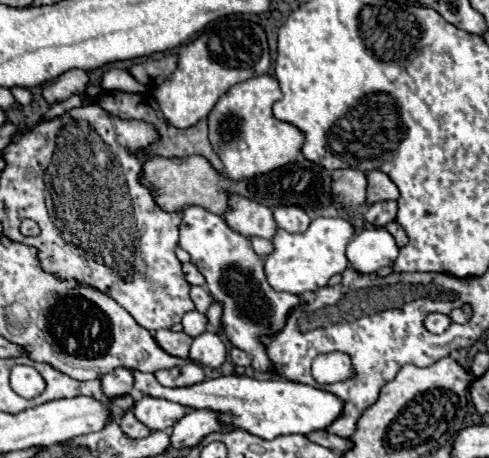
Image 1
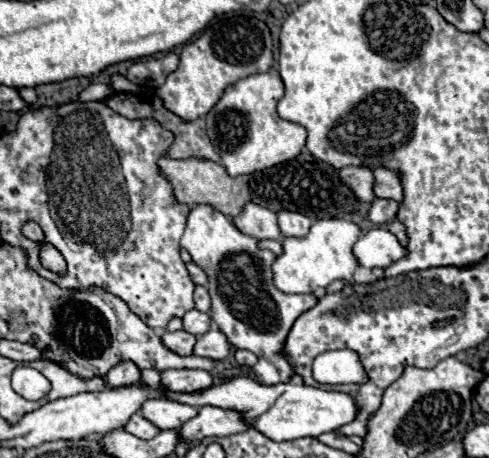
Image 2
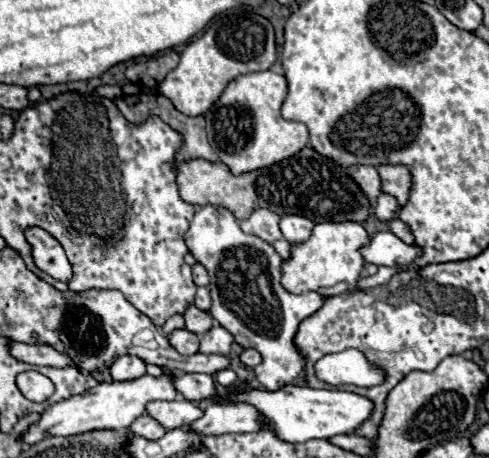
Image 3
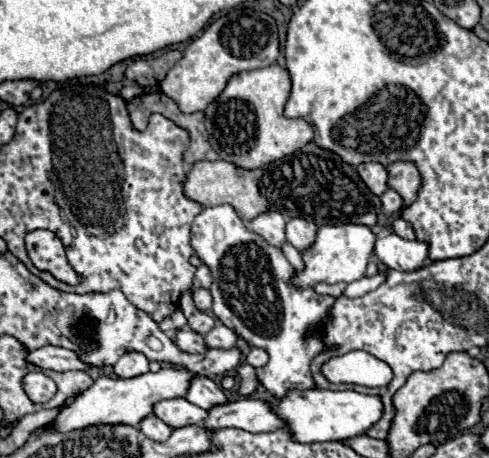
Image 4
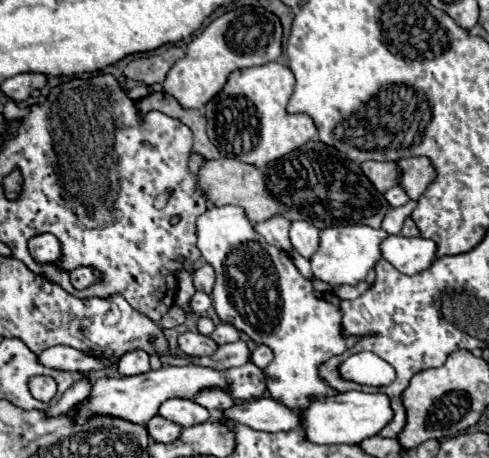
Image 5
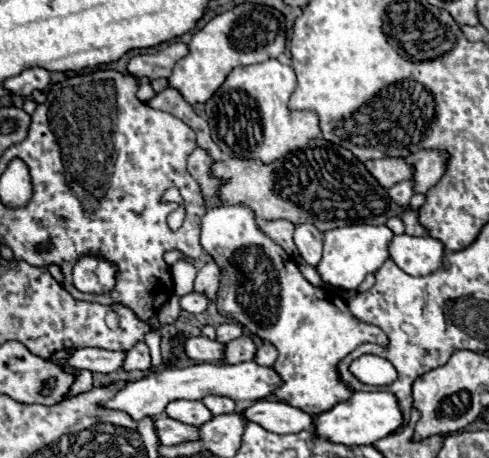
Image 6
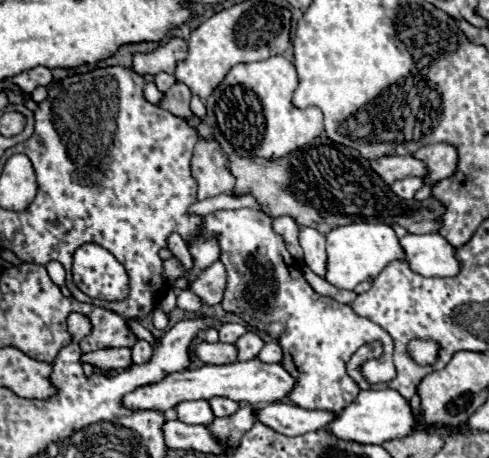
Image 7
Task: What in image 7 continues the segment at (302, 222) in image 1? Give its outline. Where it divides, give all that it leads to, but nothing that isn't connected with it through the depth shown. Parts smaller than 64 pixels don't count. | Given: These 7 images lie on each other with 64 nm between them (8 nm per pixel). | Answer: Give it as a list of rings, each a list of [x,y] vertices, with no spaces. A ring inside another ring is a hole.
[[[300,228],[300,246],[304,250],[304,264],[316,272],[318,276],[324,276],[324,264],[326,264],[326,240],[324,234],[316,232],[314,228]]]

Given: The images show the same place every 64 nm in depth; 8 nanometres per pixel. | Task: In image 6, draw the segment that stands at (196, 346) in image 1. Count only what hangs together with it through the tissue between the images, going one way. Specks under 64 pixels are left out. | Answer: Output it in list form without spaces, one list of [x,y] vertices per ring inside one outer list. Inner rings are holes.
[[[226,322],[226,324],[220,324],[220,326],[216,328],[216,340],[218,340],[220,344],[226,344],[226,342],[230,342],[230,340],[234,340],[234,338],[240,338],[242,332],[244,332],[244,330],[240,328],[240,324]]]

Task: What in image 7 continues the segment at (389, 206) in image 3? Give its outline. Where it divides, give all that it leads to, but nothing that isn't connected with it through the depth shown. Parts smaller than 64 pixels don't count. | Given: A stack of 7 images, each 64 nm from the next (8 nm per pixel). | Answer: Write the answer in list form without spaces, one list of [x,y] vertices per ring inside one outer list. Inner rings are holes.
[[[404,178],[404,180],[396,180],[392,184],[392,192],[402,198],[402,200],[412,200],[414,194],[422,188],[422,180],[420,178]]]

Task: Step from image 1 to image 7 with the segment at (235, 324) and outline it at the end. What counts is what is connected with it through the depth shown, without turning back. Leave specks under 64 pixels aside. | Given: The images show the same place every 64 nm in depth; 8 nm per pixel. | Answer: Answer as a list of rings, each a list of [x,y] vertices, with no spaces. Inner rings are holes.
[[[240,208],[240,210],[216,210],[204,218],[204,236],[214,238],[220,246],[222,260],[224,256],[230,258],[230,264],[236,268],[240,276],[240,286],[234,294],[236,310],[232,310],[236,316],[240,316],[248,326],[256,328],[258,332],[266,332],[282,346],[282,366],[284,370],[294,376],[294,390],[288,394],[288,400],[292,400],[296,406],[306,410],[326,410],[326,412],[338,412],[344,408],[344,404],[350,404],[358,396],[356,382],[346,376],[346,362],[350,356],[368,342],[382,342],[384,348],[394,348],[392,338],[386,330],[382,330],[378,324],[358,316],[352,312],[350,306],[336,302],[334,298],[316,294],[312,286],[304,280],[300,268],[294,264],[292,256],[288,254],[284,240],[272,232],[270,218],[262,212],[254,212],[254,208]]]

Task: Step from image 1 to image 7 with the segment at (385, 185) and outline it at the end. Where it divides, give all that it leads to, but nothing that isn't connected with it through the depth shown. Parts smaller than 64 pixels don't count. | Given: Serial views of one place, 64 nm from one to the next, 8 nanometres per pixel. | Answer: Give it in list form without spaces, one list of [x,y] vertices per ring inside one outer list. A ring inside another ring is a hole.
[[[432,144],[424,146],[414,154],[416,160],[426,164],[426,176],[422,178],[424,184],[436,184],[456,170],[456,150],[450,144]]]

